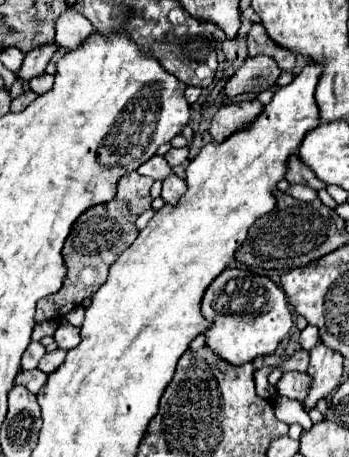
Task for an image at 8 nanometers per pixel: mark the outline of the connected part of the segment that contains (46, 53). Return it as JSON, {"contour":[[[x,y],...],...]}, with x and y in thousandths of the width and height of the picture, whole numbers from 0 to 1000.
{"contour":[[[140,92],[140,96],[123,96],[117,105],[100,105],[89,109],[72,131],[66,131],[66,149],[54,153],[49,171],[66,179],[66,175],[89,175],[100,166],[117,166],[129,158],[129,144],[140,140],[140,131],[152,127],[152,118],[163,114],[163,96],[158,92]]]}

